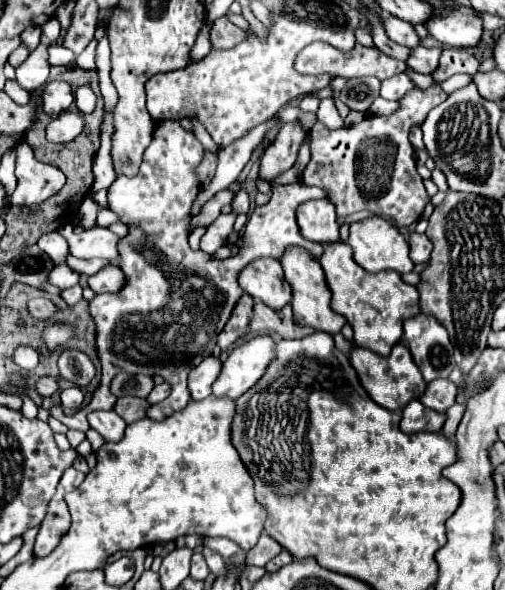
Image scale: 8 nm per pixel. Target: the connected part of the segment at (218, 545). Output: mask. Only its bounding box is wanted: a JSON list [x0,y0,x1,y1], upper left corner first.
[204,537,240,559]

